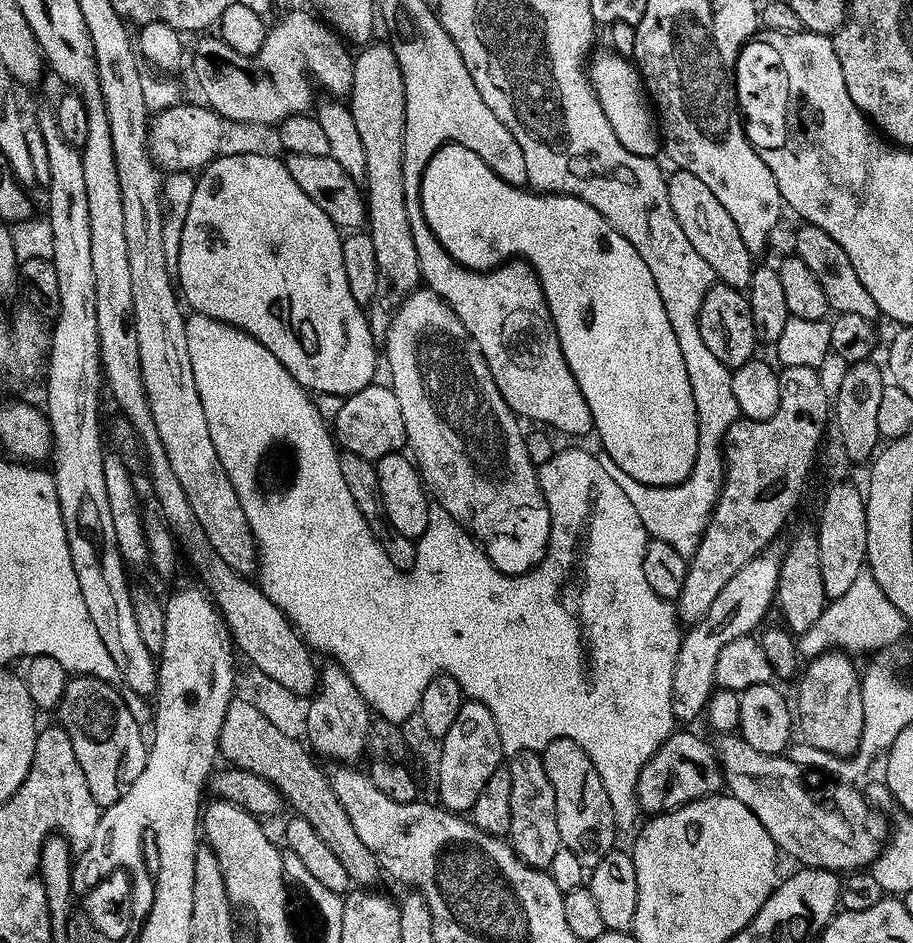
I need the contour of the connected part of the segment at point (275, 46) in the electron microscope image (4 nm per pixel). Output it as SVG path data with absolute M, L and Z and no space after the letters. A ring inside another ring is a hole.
M311 11L308 12L292 12L285 18L281 24L271 25L268 28L268 36L264 39L262 46L252 56L243 56L238 54L238 50L234 50L225 40L220 39L219 35L208 34L196 44L196 53L191 53L190 64L192 60L192 72L196 75L196 84L200 87L200 92L204 95L202 98L203 103L211 108L220 117L223 117L225 121L231 122L231 120L237 120L240 124L272 124L272 126L279 126L286 118L291 116L305 115L313 107L314 99L312 100L312 80L308 77L308 72L325 88L327 95L332 98L344 98L352 91L352 61L354 59L353 53L350 51L349 45L345 43L343 39L325 21L317 18Z

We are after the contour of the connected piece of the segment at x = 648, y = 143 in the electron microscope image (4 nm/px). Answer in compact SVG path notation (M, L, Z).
M611 50L598 52L591 57L586 71L614 134L618 134L618 142L622 142L630 154L655 157L655 152L659 153L662 148L662 133L659 123L654 119L654 108L639 70L627 56L619 56Z

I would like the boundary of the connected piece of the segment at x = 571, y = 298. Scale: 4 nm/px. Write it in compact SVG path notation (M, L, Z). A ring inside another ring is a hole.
M443 144L430 158L420 183L420 201L422 202L422 214L438 242L463 268L469 268L472 272L486 272L489 268L498 268L508 261L521 259L536 271L536 277L546 298L546 306L552 315L552 321L558 334L558 342L562 346L562 354L568 363L570 374L578 382L578 390L582 390L582 398L586 398L586 406L590 406L592 426L595 435L600 435L600 444L603 455L609 456L630 478L648 485L650 488L673 488L675 484L681 484L694 470L694 458L698 454L698 414L694 410L694 394L690 394L690 378L686 374L686 364L682 362L682 350L678 350L678 338L674 338L674 330L670 326L670 318L666 318L666 306L662 306L662 294L658 294L658 286L654 286L654 274L650 274L650 266L642 262L642 254L606 222L594 206L582 202L577 196L557 196L545 194L535 190L529 190L524 186L517 186L498 178L474 150L470 150L461 144Z

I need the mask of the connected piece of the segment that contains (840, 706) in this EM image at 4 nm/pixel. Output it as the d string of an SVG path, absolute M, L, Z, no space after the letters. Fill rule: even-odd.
M839 650L822 652L807 661L808 669L799 677L800 689L794 696L794 720L801 741L814 750L841 758L855 757L862 738L861 673L852 665L853 657Z

